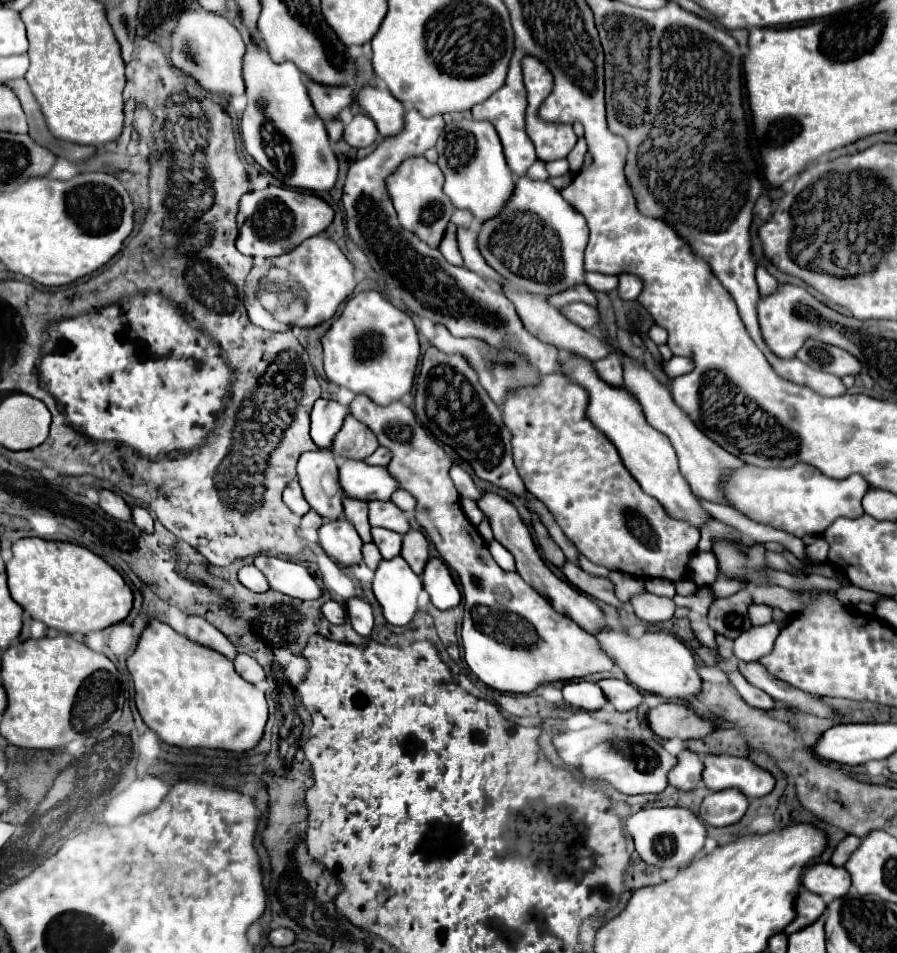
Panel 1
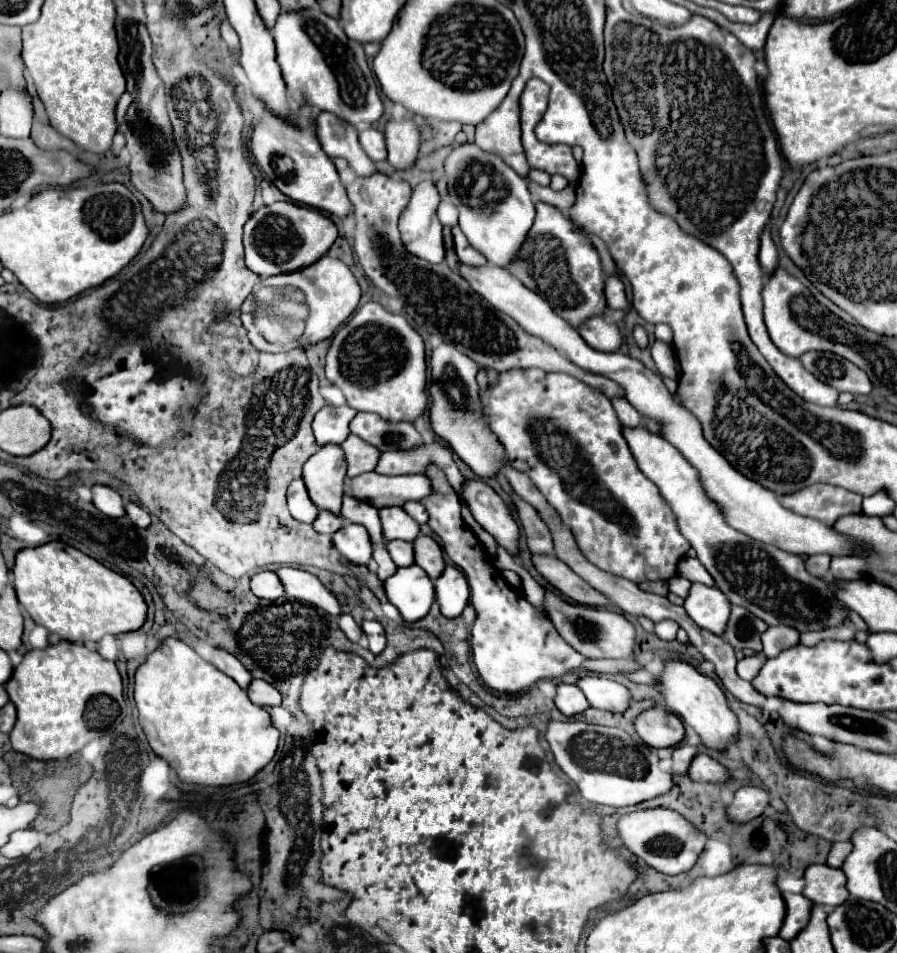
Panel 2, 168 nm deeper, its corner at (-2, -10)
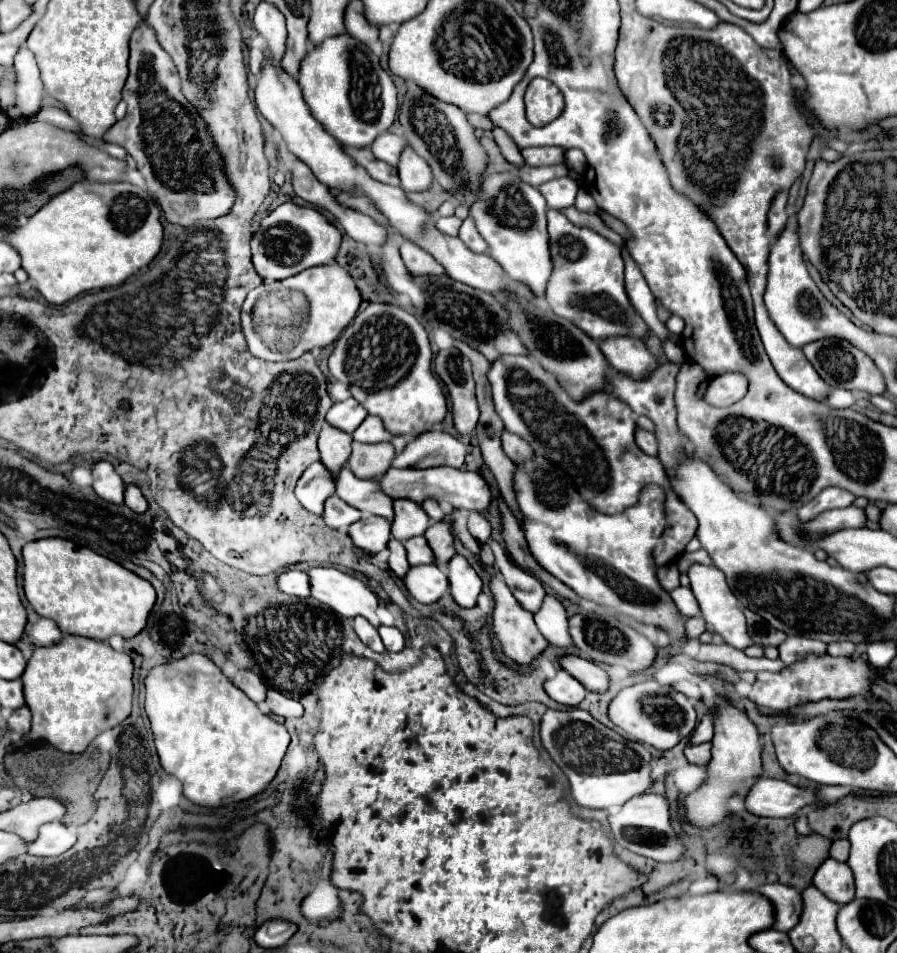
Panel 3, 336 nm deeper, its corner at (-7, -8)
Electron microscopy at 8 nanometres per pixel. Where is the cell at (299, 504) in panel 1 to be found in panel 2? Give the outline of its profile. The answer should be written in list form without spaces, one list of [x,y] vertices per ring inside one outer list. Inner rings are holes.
[[[296,478],[290,486],[288,486],[288,508],[290,514],[300,520],[300,522],[314,522],[314,518],[318,516],[318,506],[314,506],[314,502],[308,496],[306,484],[302,478]]]

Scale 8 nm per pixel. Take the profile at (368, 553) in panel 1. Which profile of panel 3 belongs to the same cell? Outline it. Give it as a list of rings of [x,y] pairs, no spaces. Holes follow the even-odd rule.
[[[391,536],[387,548],[389,548],[389,552],[391,552],[391,554],[389,554],[389,560],[387,560],[389,568],[395,572],[395,576],[403,578],[405,572],[407,572],[407,568],[409,568],[409,562],[407,562],[407,556],[405,556],[405,548],[403,548],[403,544]]]

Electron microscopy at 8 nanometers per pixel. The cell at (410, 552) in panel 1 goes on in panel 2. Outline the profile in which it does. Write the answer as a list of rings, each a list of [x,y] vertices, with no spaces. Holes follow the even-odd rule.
[[[420,534],[414,540],[414,552],[416,552],[416,564],[430,576],[430,580],[436,580],[444,568],[444,552],[438,546],[438,542],[430,536]]]

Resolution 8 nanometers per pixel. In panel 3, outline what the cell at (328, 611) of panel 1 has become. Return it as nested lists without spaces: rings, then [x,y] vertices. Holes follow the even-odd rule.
[[[357,616],[357,618],[353,620],[353,628],[355,628],[355,632],[357,632],[357,636],[361,638],[363,644],[367,644],[367,646],[369,646],[371,650],[375,650],[375,652],[385,652],[385,646],[383,646],[383,642],[381,642],[379,634],[377,634],[377,628],[371,626],[365,618]]]

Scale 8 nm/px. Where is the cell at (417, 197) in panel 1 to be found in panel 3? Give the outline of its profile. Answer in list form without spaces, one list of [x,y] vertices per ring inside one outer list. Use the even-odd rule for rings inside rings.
[[[413,240],[403,242],[401,258],[403,258],[405,266],[411,268],[411,274],[433,274],[433,276],[445,274],[445,268]]]

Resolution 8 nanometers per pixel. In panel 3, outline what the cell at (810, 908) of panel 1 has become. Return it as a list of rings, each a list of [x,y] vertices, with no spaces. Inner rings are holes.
[[[765,884],[757,888],[763,896],[767,896],[775,906],[775,924],[773,930],[789,932],[801,918],[803,912],[803,898],[797,888],[785,884]]]

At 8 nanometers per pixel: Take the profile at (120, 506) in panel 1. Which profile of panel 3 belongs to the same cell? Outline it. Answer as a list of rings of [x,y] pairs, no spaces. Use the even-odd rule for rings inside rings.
[[[97,462],[93,466],[93,490],[105,502],[111,502],[117,506],[123,504],[125,484],[109,462]]]

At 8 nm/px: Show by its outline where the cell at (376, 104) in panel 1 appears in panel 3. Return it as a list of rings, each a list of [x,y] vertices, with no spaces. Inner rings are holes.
[[[407,144],[401,152],[401,160],[397,164],[401,188],[407,192],[423,192],[431,186],[431,168],[429,164],[415,154],[415,150]]]

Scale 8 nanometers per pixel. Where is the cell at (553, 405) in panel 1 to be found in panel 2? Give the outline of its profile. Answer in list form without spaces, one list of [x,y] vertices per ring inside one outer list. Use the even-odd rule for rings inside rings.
[[[508,370],[498,374],[488,386],[486,412],[490,430],[506,448],[512,466],[532,478],[550,506],[560,514],[562,522],[572,530],[586,560],[604,572],[636,584],[646,580],[670,580],[676,576],[676,564],[688,552],[690,544],[680,534],[668,502],[658,496],[658,488],[638,470],[610,398],[568,374]]]

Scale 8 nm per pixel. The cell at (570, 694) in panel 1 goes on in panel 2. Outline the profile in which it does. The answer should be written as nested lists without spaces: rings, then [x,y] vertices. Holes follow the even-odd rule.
[[[556,684],[556,708],[566,716],[576,716],[578,712],[588,708],[588,700],[582,690],[574,684]]]

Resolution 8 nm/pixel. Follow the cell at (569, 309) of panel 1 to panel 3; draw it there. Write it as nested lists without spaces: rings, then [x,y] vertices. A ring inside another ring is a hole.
[[[609,336],[599,342],[599,348],[607,362],[619,372],[631,372],[633,376],[645,376],[657,368],[655,356],[647,350],[641,338]]]

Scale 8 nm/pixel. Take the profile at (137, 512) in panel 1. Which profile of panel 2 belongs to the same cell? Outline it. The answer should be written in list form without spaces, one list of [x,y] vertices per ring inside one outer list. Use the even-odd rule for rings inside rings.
[[[128,502],[126,504],[126,514],[132,518],[132,522],[138,528],[146,528],[150,524],[150,514],[142,506],[138,506],[136,502]]]

